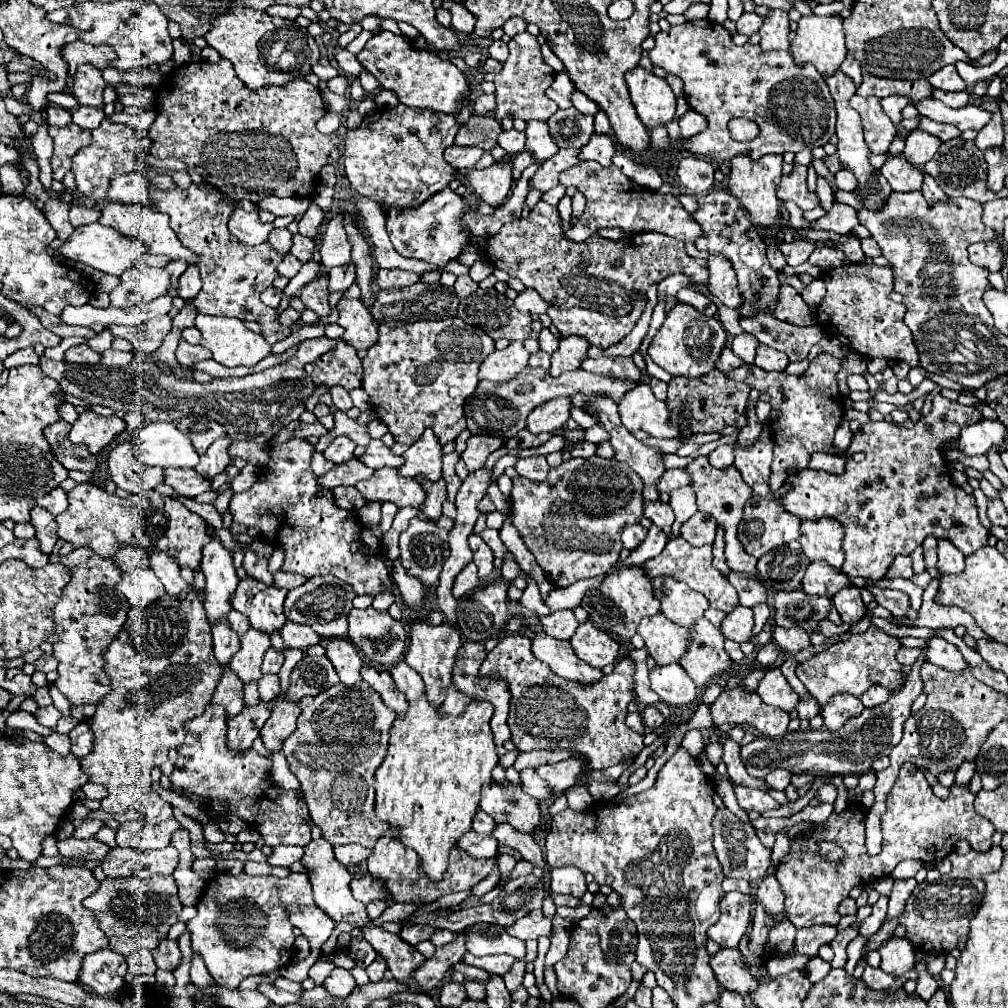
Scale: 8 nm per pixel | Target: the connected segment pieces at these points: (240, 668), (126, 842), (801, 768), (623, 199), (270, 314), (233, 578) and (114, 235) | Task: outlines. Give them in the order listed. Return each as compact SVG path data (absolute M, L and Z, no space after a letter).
M253 627L247 629L247 635L239 637L239 651L231 657L229 667L239 675L243 683L259 681L261 679L261 661L265 651L271 647L269 635L263 635L261 631L255 631Z
M171 817L159 825L151 825L145 819L121 823L117 829L117 845L133 847L139 851L163 849L171 843L171 835L179 829L179 823Z
M925 653L913 663L909 675L903 681L899 691L893 691L887 703L879 707L863 709L861 715L851 717L843 729L829 731L829 729L799 729L793 733L785 733L783 737L757 737L755 741L741 745L741 761L751 777L763 779L773 769L787 769L791 773L813 773L813 775L847 775L847 773L865 773L871 769L873 761L889 755L891 749L903 737L903 723L911 715L913 701L923 691L921 667L927 661Z
M583 161L573 169L567 169L559 175L559 183L563 187L575 187L587 199L583 215L577 223L563 231L563 235L575 243L585 241L587 237L595 235L603 227L619 227L625 233L643 233L643 231L657 231L675 239L695 241L701 237L701 227L695 219L681 207L675 195L661 195L659 191L645 189L637 185L633 179L627 179L615 165L603 167L595 161Z
M191 183L189 189L175 187L175 191L159 191L155 187L149 187L149 195L151 195L151 209L169 215L171 229L177 233L179 241L187 249L191 249L199 259L197 267L201 271L203 287L193 299L199 313L237 317L241 321L255 321L261 325L259 333L271 345L289 337L291 329L279 323L277 311L267 307L259 299L261 291L265 291L277 277L277 265L281 263L281 255L273 251L269 243L249 247L239 243L231 235L231 231L227 229L227 219L235 209L237 201L209 185L197 187L195 183Z
M207 523L207 533L211 535L211 541L203 547L201 571L207 577L205 611L207 619L213 623L233 609L229 599L239 583L239 577L235 575L233 555L229 553L229 549L223 547L219 537L213 533L213 525L209 523Z
M91 223L91 225L85 225L85 227L79 227L73 231L73 235L65 241L65 245L59 249L61 255L65 259L73 259L73 261L79 261L79 263L85 263L85 265L91 265L103 273L109 273L109 275L121 275L123 271L135 267L141 257L147 251L147 243L139 243L137 239L127 239L125 235L119 235L119 231L111 229L111 227L103 227L99 223Z

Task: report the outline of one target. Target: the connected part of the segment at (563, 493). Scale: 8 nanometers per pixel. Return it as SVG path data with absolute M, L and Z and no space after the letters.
M597 455L589 459L569 459L559 467L553 467L541 483L525 477L513 479L511 517L525 547L535 555L539 567L551 577L553 585L569 587L579 579L607 573L619 561L623 549L621 529L643 519L643 483L627 463L619 463L617 459L603 459Z

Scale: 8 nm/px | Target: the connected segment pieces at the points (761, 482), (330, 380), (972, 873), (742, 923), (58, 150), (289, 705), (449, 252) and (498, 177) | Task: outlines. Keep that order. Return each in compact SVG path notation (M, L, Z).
M763 427L763 435L759 435L757 443L753 443L751 447L739 447L739 443L735 443L733 451L735 451L733 467L739 469L743 481L753 489L755 495L773 499L767 483L771 473L771 461L773 461L771 431Z
M339 341L335 349L327 351L317 361L309 363L305 367L305 373L307 377L313 379L315 387L341 385L343 389L349 391L349 389L361 387L361 381L363 381L361 359L357 357L357 351L343 341Z
M993 845L987 853L951 853L949 861L953 865L953 871L949 875L941 875L937 883L925 881L917 885L905 903L903 913L897 917L897 925L903 925L907 929L907 939L915 945L915 949L923 953L943 955L949 953L959 943L959 939L967 939L969 921L973 919L985 895L985 883L981 881L981 877L1001 867L1003 849L999 845Z
M737 891L725 893L719 907L721 919L713 927L709 927L707 935L721 947L737 947L743 937L743 931L747 931L749 925L751 897Z
M71 123L69 127L49 127L49 137L53 139L53 155L51 155L51 167L53 167L53 179L61 181L63 175L71 169L73 155L91 143L91 131L77 127Z
M281 691L281 695L273 701L271 717L261 729L261 739L267 745L269 751L279 751L283 741L295 731L297 717L301 715L301 709L295 701L287 701L287 691Z
M447 187L445 191L439 191L433 197L429 197L417 209L389 211L387 213L387 231L389 231L395 251L399 255L419 259L425 263L433 263L433 265L441 265L451 259L457 259L457 255L469 243L471 235L461 227L461 217L467 211L469 211L469 203Z
M509 159L501 163L493 163L487 169L471 169L467 171L467 179L471 189L491 207L501 207L511 189L511 169L513 163Z

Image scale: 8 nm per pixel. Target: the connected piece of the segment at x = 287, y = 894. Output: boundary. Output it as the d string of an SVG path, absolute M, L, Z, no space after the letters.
M217 873L213 879L207 881L199 903L197 903L197 917L187 923L191 931L191 945L195 953L199 953L205 961L207 971L215 979L215 983L223 987L237 989L243 979L249 975L259 975L259 973L271 973L287 965L293 957L293 925L289 923L289 913L287 905L291 903L313 903L311 895L311 883L305 875L301 873L291 873L285 879L273 877L273 875L261 875L261 877L251 877L247 873L231 875L231 873Z

